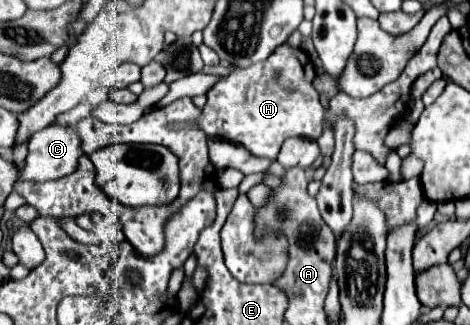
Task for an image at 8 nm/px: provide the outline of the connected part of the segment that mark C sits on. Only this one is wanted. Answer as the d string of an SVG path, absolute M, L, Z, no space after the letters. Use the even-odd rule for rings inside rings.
M49 124L35 132L29 140L27 164L21 172L23 180L55 180L75 170L79 156L83 154L79 134L73 126Z

